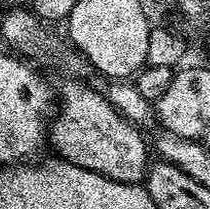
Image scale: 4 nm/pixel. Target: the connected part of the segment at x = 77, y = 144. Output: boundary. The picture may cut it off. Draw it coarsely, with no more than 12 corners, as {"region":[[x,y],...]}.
{"region":[[71,82],[49,124],[62,159],[117,182],[149,144],[106,95]]}

